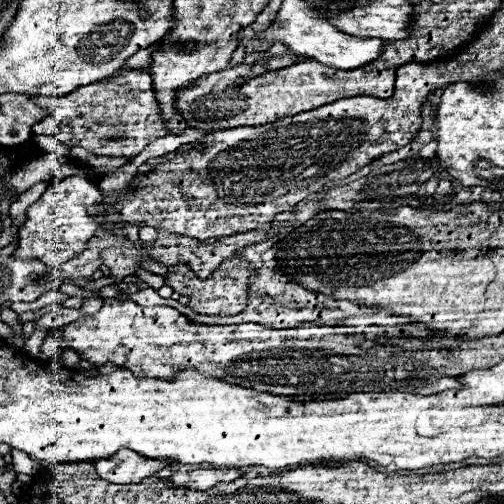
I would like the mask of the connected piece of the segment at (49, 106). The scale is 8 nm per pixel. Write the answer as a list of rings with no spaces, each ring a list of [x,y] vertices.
[[[120,71],[120,75],[108,79],[108,83],[84,85],[64,97],[36,97],[36,103],[40,103],[48,115],[32,127],[34,133],[50,136],[52,132],[64,145],[80,145],[98,155],[132,159],[150,141],[168,133],[154,97],[150,73]]]

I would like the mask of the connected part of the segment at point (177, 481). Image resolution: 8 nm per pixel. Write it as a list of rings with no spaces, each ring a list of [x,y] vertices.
[[[194,469],[190,473],[174,473],[172,483],[180,487],[186,485],[188,489],[206,491],[220,481],[234,481],[242,475],[244,475],[242,469]]]

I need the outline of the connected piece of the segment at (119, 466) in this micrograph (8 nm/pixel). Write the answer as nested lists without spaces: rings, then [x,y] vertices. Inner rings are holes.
[[[120,449],[116,455],[96,461],[98,475],[110,483],[140,483],[140,479],[156,475],[166,465],[168,461],[148,459],[128,449]]]

